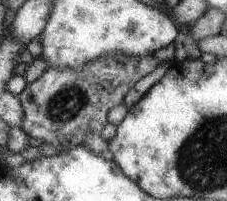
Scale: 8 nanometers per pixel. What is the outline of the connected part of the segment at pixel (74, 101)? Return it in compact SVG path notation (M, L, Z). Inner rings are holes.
M112 53L101 56L95 62L89 62L79 68L48 67L47 70L42 71L39 78L27 83L25 89L18 95L23 110L23 126L21 128L31 139L52 144L61 152L71 150L75 146L83 146L105 160L113 160L109 144L101 137L101 132L108 123L107 114L113 106L121 104L125 94L137 84L137 81L153 72L159 63L154 55L141 57Z

